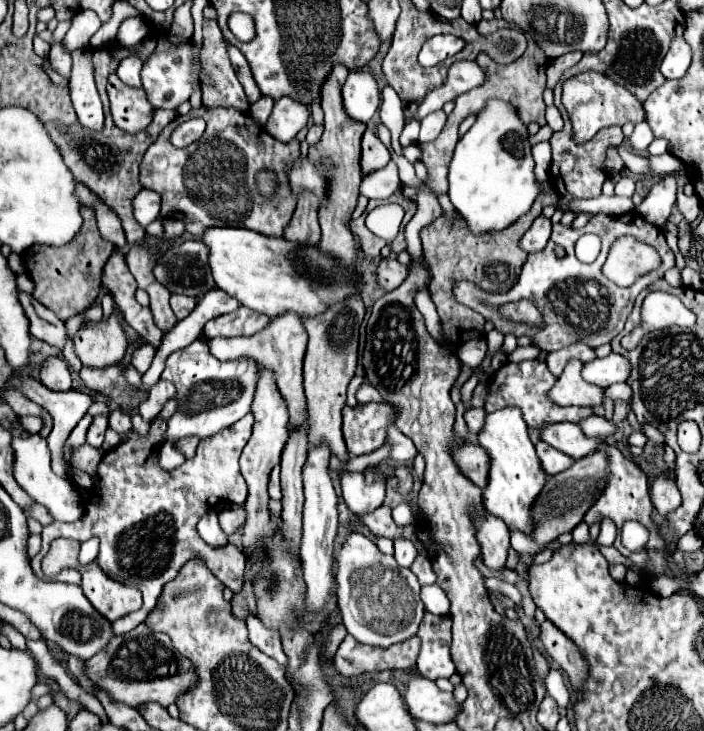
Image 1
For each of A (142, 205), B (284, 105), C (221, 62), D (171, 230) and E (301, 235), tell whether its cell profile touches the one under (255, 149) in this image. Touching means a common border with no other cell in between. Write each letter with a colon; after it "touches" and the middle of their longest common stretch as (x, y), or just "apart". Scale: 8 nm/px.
A: touches (160, 198)
B: touches (274, 137)
C: touches (226, 107)
D: touches (177, 219)
E: touches (290, 217)

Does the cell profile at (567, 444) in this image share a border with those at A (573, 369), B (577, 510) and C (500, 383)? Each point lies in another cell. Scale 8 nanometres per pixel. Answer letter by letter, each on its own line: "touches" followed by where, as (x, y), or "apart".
A: apart
B: touches (586, 455)
C: touches (559, 422)

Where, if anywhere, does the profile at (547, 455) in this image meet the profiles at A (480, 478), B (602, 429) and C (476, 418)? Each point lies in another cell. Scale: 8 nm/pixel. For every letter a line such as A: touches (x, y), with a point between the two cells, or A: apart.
A: apart
B: apart
C: apart

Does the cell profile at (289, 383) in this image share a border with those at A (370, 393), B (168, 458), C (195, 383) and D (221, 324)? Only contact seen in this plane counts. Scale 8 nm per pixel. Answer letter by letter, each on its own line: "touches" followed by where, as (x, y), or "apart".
A: apart
B: apart
C: touches (232, 359)
D: touches (240, 335)

